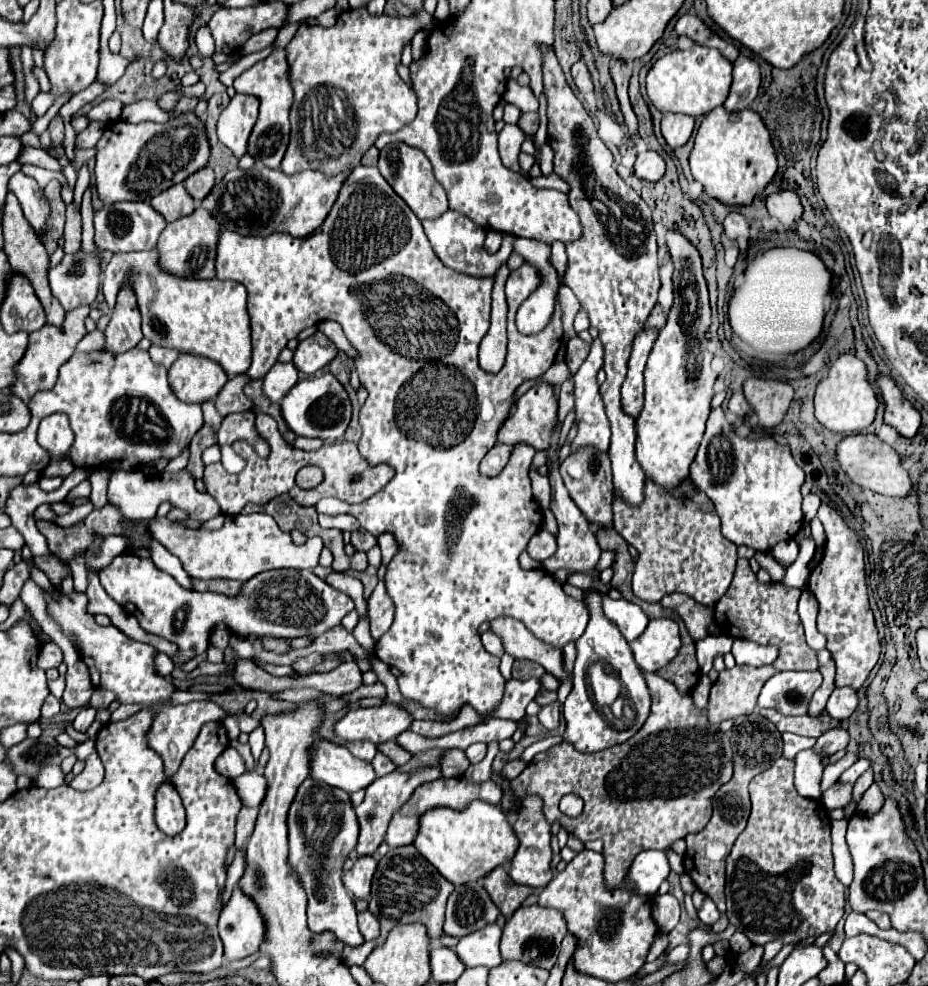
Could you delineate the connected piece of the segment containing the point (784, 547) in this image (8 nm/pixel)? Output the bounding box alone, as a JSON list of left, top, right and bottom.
[771,539,797,567]

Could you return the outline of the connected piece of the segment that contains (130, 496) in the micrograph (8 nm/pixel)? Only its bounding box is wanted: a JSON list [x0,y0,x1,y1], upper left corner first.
[108,469,220,523]

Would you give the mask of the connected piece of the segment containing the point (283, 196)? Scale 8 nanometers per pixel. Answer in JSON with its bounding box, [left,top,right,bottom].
[200,167,348,237]

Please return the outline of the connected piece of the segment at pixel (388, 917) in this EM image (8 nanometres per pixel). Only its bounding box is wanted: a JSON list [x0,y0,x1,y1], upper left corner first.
[342,845,454,968]

